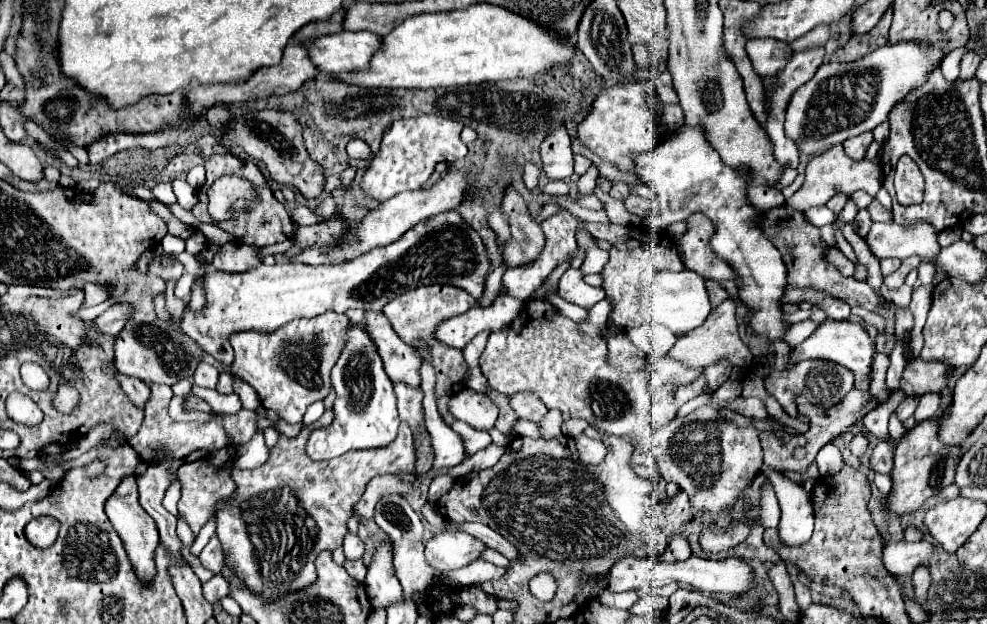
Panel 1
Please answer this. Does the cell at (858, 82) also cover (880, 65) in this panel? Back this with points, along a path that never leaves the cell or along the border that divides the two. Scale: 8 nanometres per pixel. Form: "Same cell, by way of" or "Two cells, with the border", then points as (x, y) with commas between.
Same cell, by way of (862, 64)

